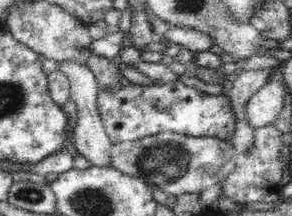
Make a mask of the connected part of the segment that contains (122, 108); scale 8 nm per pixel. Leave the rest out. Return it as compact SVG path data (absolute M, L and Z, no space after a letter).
M120 71L119 87L99 89L97 93L99 114L111 144L171 131L188 136L232 139L236 117L231 111L227 93L207 94L183 84L181 80L166 84L133 85L121 74Z

